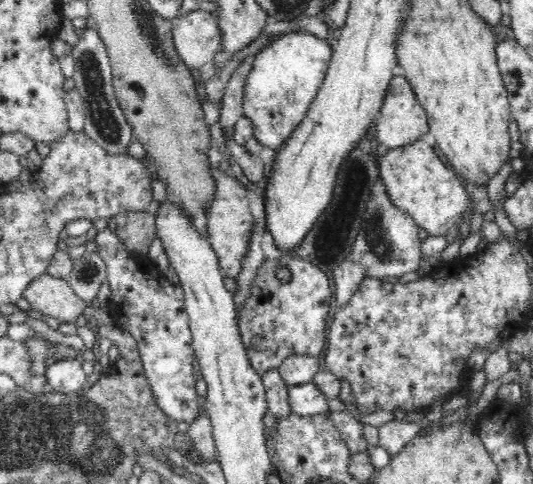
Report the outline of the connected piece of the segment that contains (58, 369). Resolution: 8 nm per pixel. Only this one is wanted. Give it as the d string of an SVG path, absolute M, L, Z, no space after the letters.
M63 358L45 369L44 376L53 389L68 394L85 385L87 374L82 368L82 359Z

